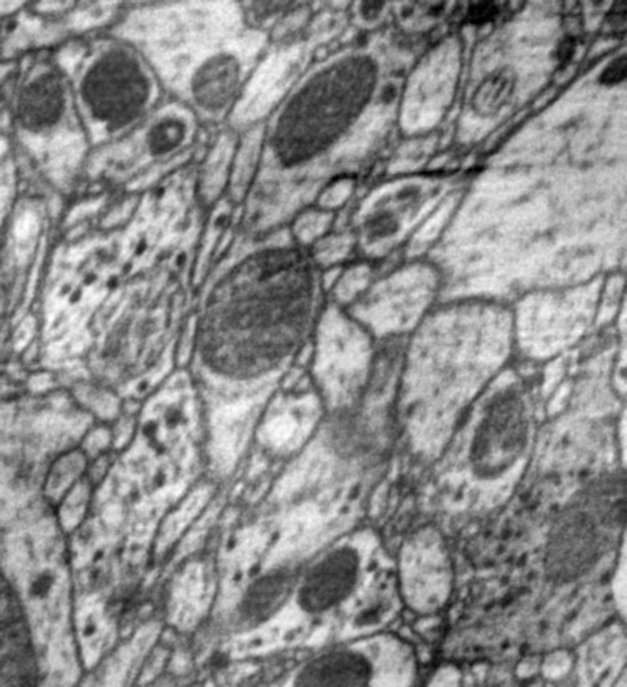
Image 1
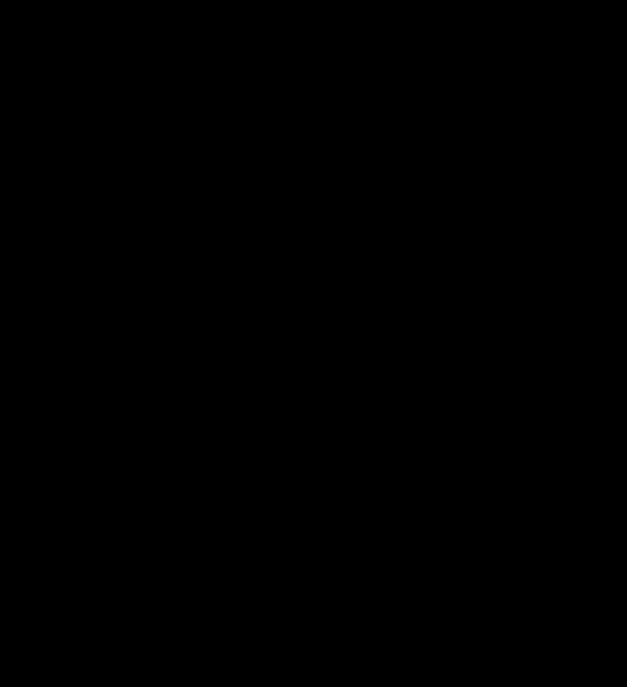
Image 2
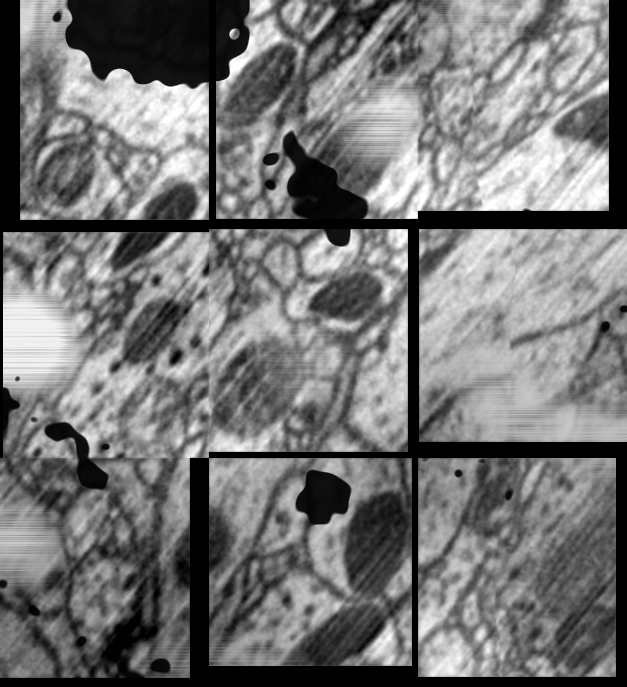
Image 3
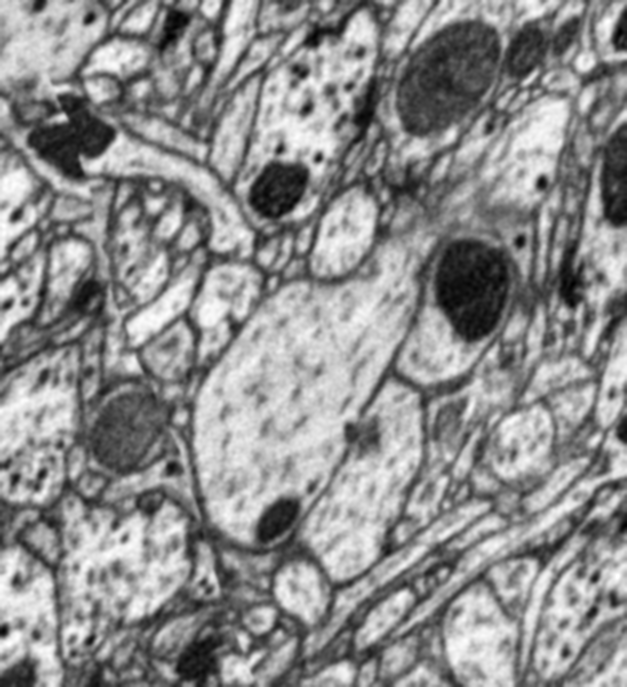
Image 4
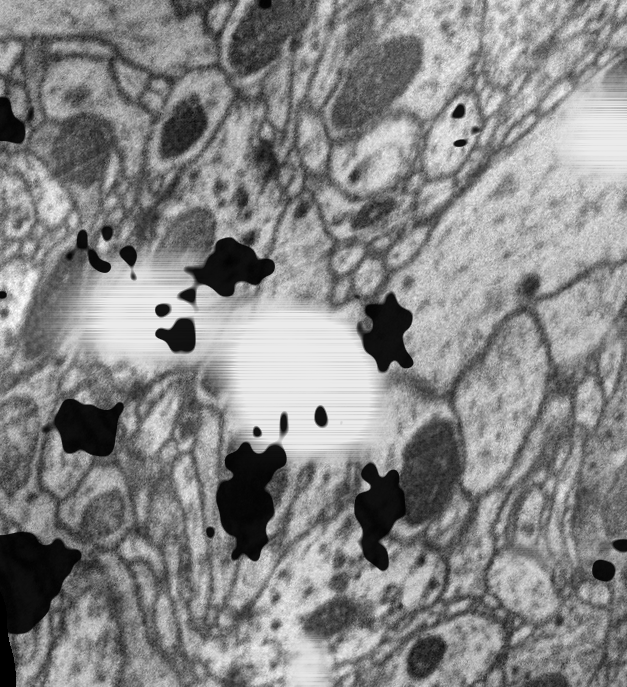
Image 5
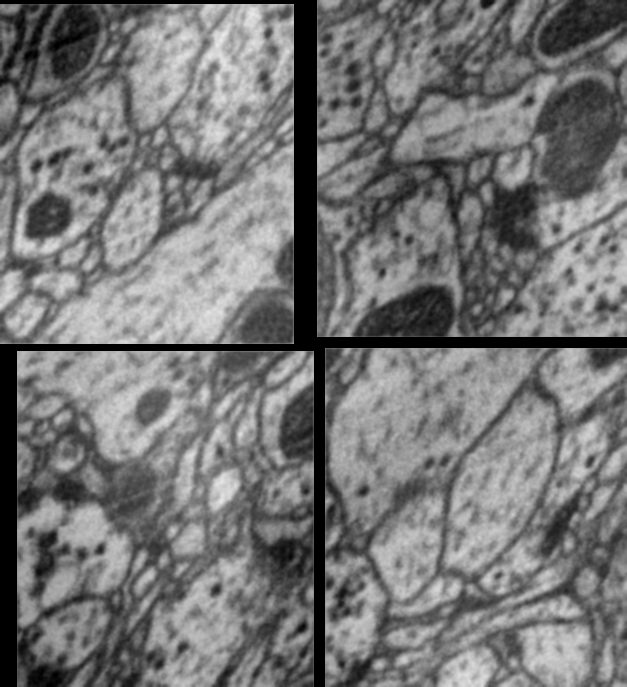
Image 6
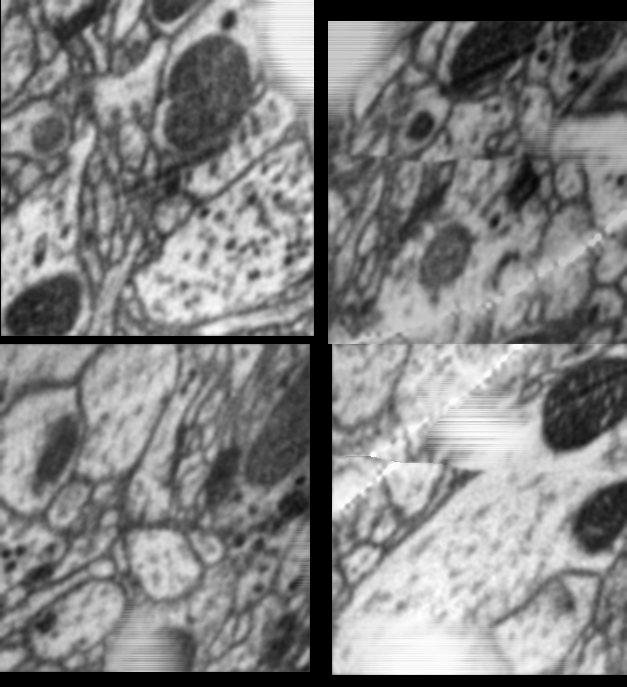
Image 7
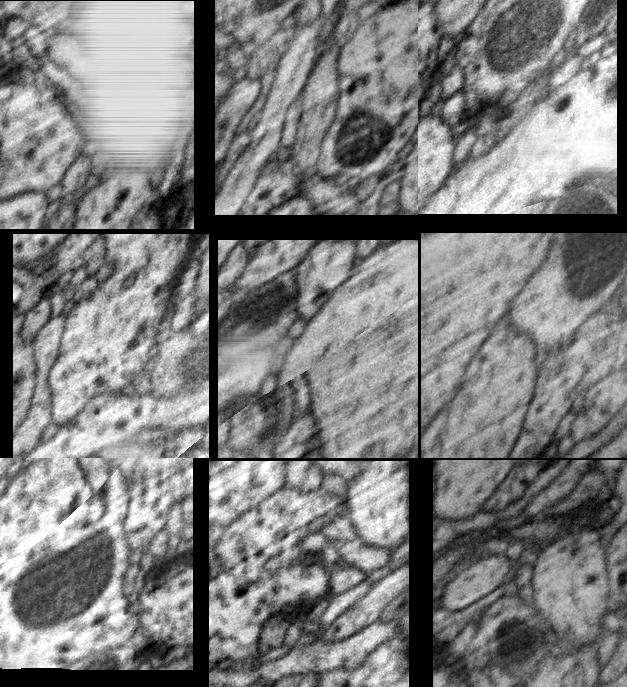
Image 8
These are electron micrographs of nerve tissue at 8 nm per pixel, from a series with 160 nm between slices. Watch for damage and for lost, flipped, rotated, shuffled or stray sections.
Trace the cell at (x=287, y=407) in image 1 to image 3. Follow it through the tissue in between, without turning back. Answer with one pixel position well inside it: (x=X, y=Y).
(x=290, y=513)

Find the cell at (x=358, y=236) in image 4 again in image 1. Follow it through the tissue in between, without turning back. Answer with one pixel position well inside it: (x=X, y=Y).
(x=431, y=89)

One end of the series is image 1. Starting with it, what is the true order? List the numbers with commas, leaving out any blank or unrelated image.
1, 3, 5, 7, 6, 8, 4

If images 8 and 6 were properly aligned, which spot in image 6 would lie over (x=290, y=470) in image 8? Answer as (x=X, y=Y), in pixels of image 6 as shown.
(x=623, y=195)

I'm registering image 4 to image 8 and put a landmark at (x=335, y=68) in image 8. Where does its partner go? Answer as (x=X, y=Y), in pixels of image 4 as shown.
(x=243, y=119)

